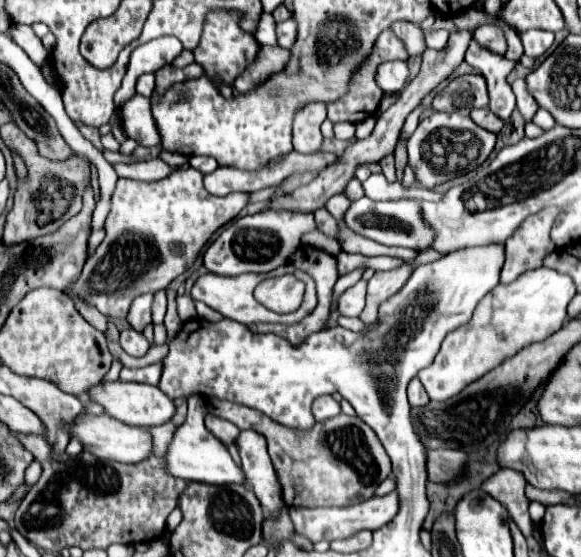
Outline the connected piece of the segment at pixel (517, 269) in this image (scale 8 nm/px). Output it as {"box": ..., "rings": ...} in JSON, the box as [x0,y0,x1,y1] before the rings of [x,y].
{"box":[501,208,563,284],"rings":[[[545,208],[525,220],[521,228],[505,242],[505,266],[501,270],[501,282],[509,284],[519,274],[543,266],[543,260],[557,246],[549,240],[553,220],[563,208]]]}

